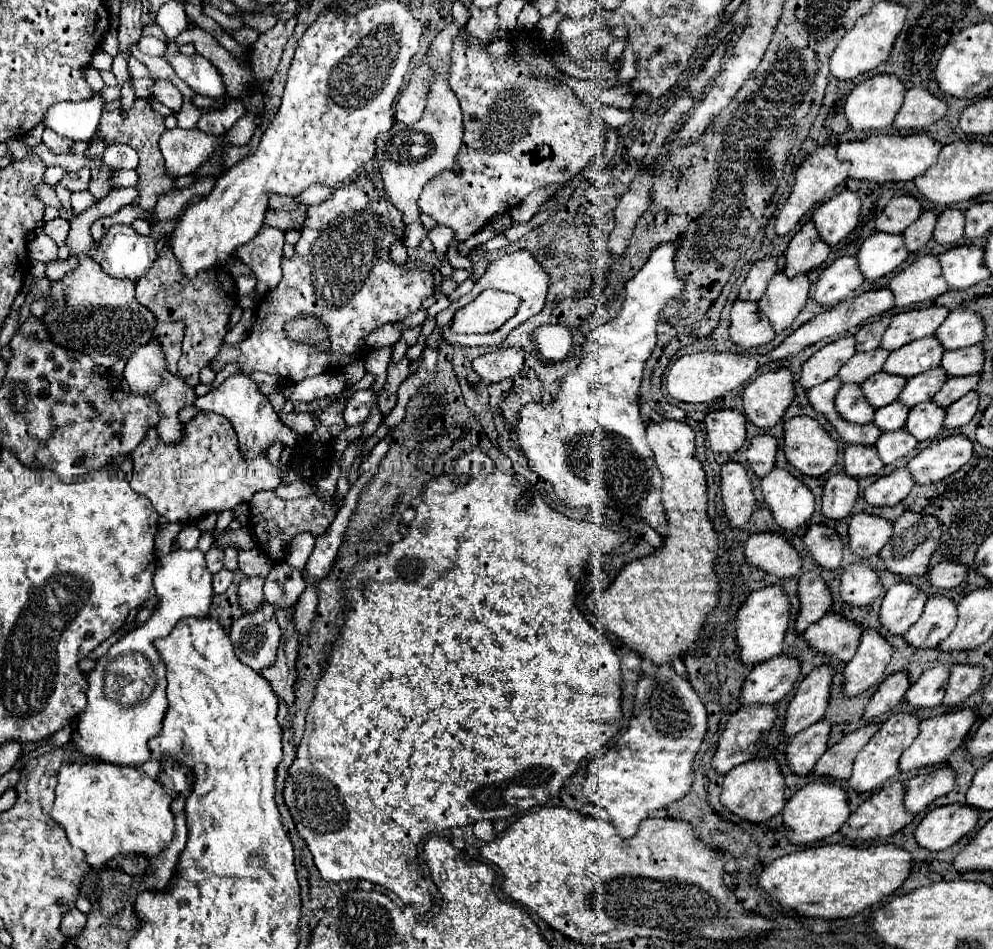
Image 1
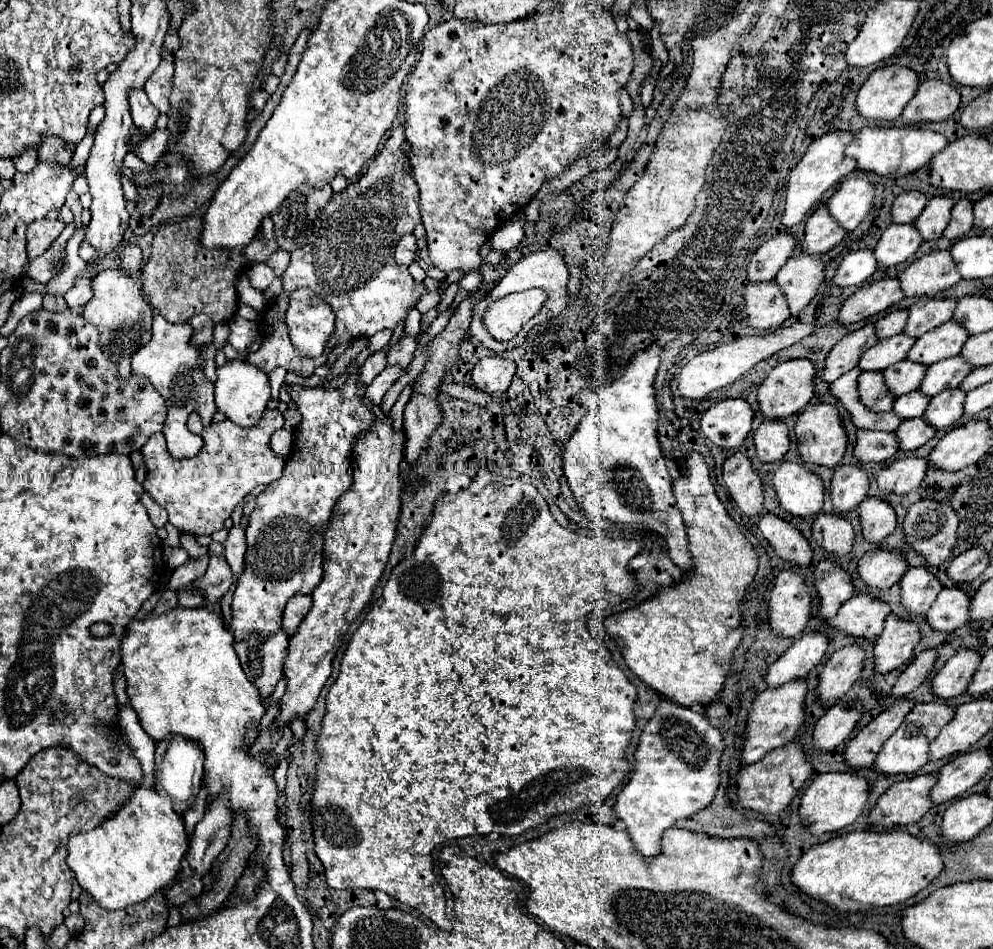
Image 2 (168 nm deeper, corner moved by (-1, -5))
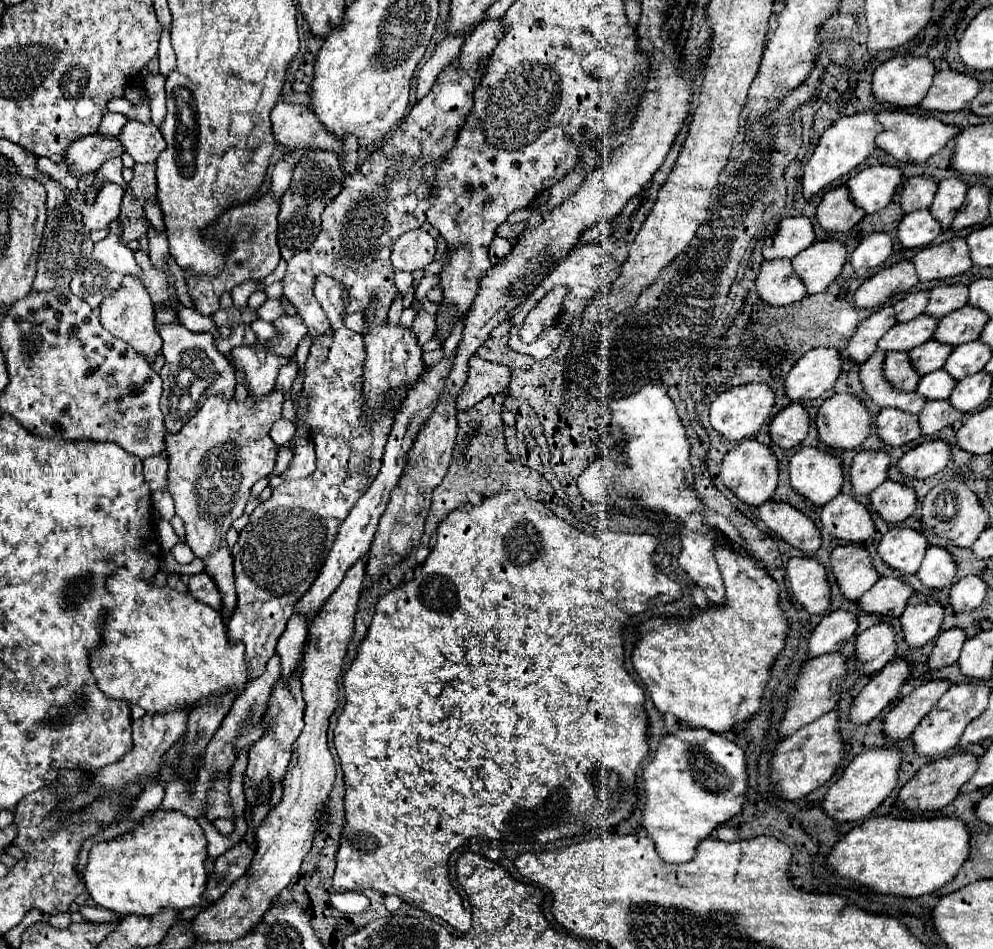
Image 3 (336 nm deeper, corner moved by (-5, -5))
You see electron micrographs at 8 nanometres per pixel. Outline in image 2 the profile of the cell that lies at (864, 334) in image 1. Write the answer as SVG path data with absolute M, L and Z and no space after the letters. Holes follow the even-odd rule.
M891 310L883 318L879 318L875 322L875 326L877 326L877 338L883 340L883 338L889 338L893 334L903 332L903 328L907 324L907 316L909 316L909 310Z

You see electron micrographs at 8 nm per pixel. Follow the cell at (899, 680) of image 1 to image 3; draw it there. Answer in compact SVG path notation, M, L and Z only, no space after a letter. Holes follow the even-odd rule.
M951 628L951 630L941 632L935 646L933 646L933 652L927 660L927 668L939 670L943 666L955 664L957 658L959 658L963 642L965 642L965 632L959 630L959 628Z

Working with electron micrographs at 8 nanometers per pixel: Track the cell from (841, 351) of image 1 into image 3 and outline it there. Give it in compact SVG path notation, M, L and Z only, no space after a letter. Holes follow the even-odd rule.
M885 306L877 312L873 312L869 318L865 318L857 332L851 336L847 342L847 358L851 364L861 366L875 350L877 350L877 340L895 326L895 312L893 306Z

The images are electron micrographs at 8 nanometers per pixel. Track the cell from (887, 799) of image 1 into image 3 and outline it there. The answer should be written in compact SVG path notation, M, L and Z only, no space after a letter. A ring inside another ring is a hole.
M953 754L949 758L941 758L935 760L931 764L925 764L901 790L899 790L899 798L897 798L897 806L903 810L911 810L913 814L917 812L931 812L931 810L941 810L947 804L951 804L959 792L959 788L963 786L963 782L967 782L977 768L977 758L971 754Z

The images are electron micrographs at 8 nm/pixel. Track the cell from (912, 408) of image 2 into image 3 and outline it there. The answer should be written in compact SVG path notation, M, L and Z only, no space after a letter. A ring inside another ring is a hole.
M935 370L927 374L927 378L919 380L917 394L921 394L925 400L947 400L955 382L945 370Z

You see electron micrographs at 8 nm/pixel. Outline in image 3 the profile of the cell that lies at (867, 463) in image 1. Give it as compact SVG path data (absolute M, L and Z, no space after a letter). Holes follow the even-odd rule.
M881 410L875 424L877 424L879 440L893 448L921 438L921 430L915 414L905 414L901 410Z

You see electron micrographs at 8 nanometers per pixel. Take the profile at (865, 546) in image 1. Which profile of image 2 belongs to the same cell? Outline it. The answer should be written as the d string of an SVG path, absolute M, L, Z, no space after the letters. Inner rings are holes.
M869 496L859 504L859 518L865 540L871 544L881 544L897 526L897 514L893 506L881 498Z

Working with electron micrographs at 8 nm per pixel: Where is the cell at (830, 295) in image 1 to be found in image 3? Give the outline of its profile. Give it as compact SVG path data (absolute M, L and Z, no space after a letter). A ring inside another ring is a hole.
M883 232L871 234L863 238L863 242L851 254L851 266L855 272L873 270L891 256L891 250L893 250L893 240L889 234Z

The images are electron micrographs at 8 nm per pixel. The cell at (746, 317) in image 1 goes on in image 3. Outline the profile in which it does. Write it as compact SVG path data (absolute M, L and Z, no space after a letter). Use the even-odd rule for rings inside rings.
M791 260L763 262L755 284L759 298L769 306L789 306L807 296L803 282L791 268Z

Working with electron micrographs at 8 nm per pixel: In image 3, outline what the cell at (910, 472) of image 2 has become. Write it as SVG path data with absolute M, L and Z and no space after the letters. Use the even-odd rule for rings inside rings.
M943 440L923 442L923 444L911 448L909 452L905 452L899 458L897 468L905 478L925 480L925 478L931 478L933 474L941 472L947 466L949 454L951 454L951 448Z

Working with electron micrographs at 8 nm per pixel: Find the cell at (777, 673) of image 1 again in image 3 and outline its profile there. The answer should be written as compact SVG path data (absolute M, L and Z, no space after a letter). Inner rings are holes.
M837 610L827 614L815 626L811 638L807 640L807 658L839 652L843 644L855 636L855 630L857 630L857 620L851 612Z

